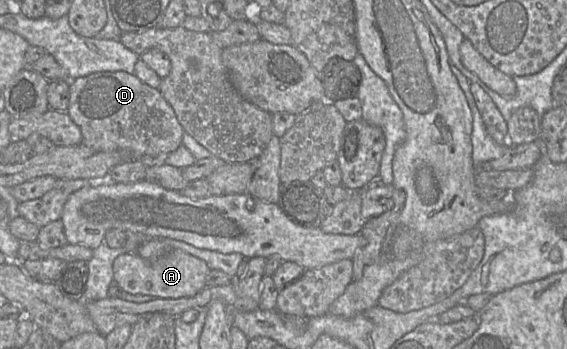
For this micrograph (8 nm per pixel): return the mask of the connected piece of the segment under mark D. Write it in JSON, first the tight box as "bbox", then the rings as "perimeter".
{"bbox":[67,71,185,162],"perimeter":[[[125,71],[96,72],[70,80],[67,113],[82,133],[82,145],[98,152],[131,152],[136,160],[161,162],[182,144],[185,132],[160,91]]]}

